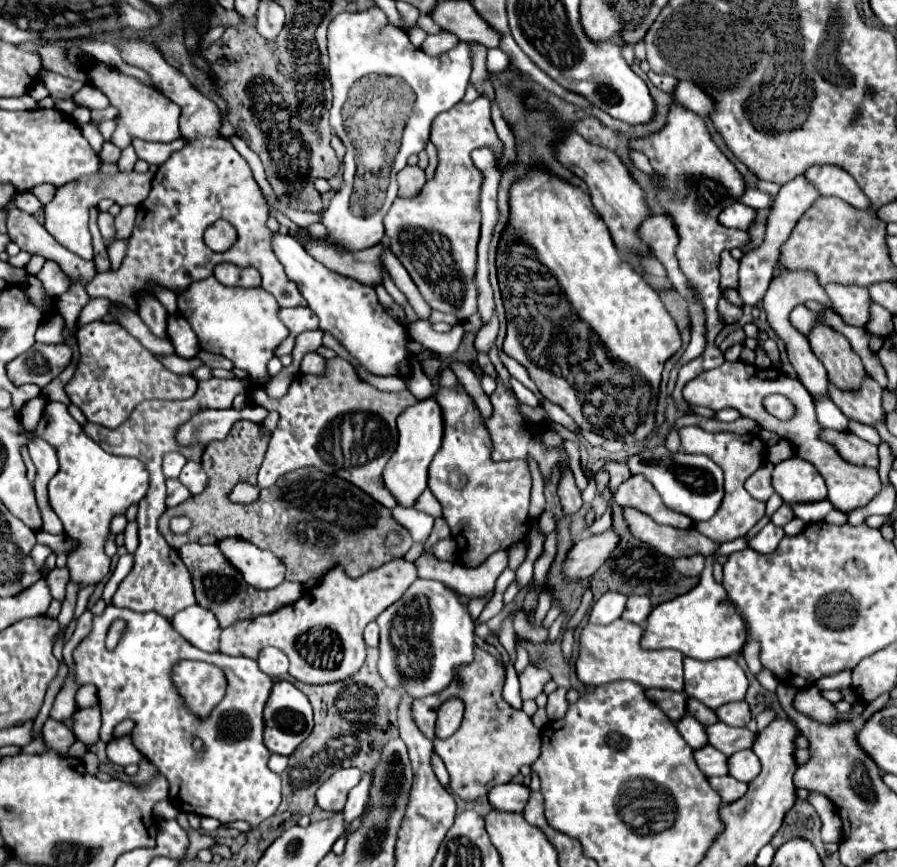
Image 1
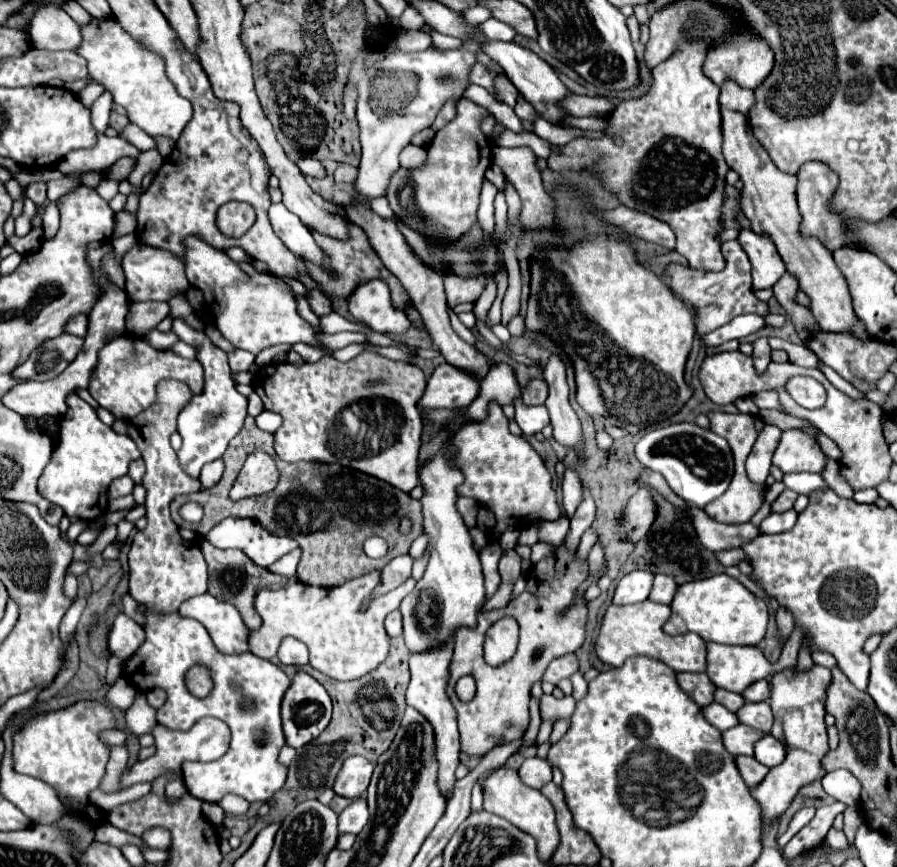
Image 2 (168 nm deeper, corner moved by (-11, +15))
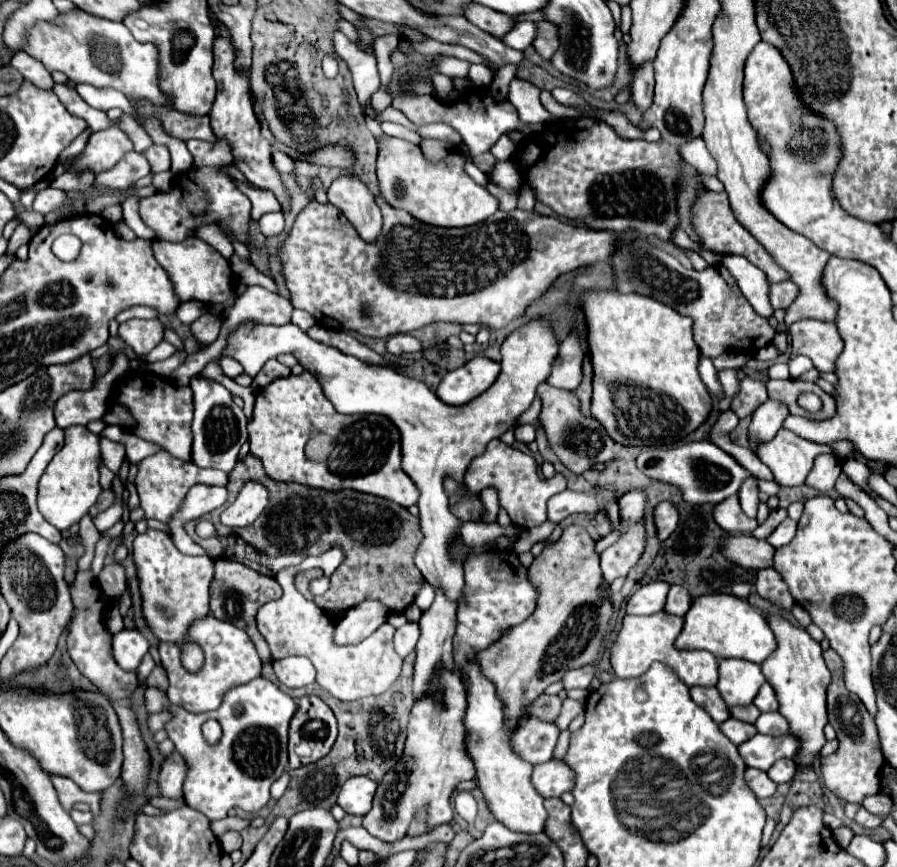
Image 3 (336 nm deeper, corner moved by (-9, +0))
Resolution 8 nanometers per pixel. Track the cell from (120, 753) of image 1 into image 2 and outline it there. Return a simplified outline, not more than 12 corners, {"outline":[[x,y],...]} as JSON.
{"outline":[[137,690],[127,710],[127,726],[147,734],[157,724],[157,710],[149,706],[145,692]]}

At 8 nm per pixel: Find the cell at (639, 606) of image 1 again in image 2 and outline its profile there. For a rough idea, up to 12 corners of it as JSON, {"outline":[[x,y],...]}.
{"outline":[[655,576],[649,600],[671,604],[677,584]]}

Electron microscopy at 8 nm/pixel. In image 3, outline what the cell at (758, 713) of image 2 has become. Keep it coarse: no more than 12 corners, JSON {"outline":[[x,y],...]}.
{"outline":[[761,713],[757,733],[781,737],[789,725],[779,713]]}

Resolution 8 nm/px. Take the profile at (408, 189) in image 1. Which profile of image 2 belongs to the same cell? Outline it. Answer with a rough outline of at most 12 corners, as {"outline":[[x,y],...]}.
{"outline":[[413,144],[403,148],[399,160],[405,168],[417,168],[425,150]]}

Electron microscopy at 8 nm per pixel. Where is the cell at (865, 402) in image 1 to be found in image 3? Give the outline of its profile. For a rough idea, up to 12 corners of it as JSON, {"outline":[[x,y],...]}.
{"outline":[[793,323],[793,355],[835,373],[843,341],[833,323]]}

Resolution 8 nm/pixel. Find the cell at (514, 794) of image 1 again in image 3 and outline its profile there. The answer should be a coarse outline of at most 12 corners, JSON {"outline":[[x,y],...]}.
{"outline":[[565,761],[533,767],[531,783],[541,797],[571,791]]}

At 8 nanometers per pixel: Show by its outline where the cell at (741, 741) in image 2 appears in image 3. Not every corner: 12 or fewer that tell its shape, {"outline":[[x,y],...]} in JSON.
{"outline":[[755,735],[741,743],[747,767],[767,771],[797,753],[791,735]]}

